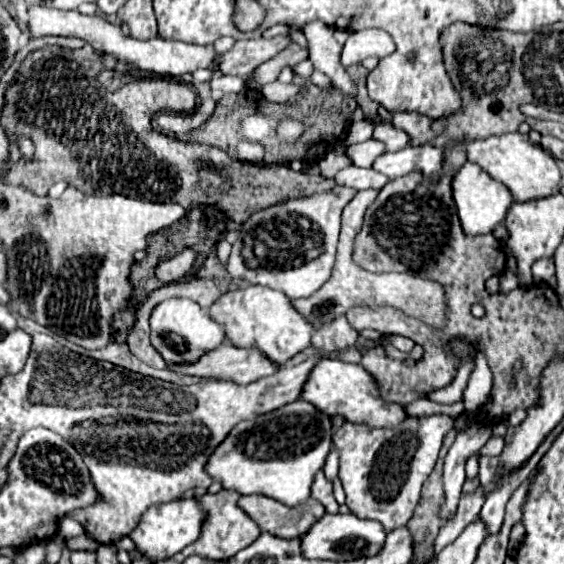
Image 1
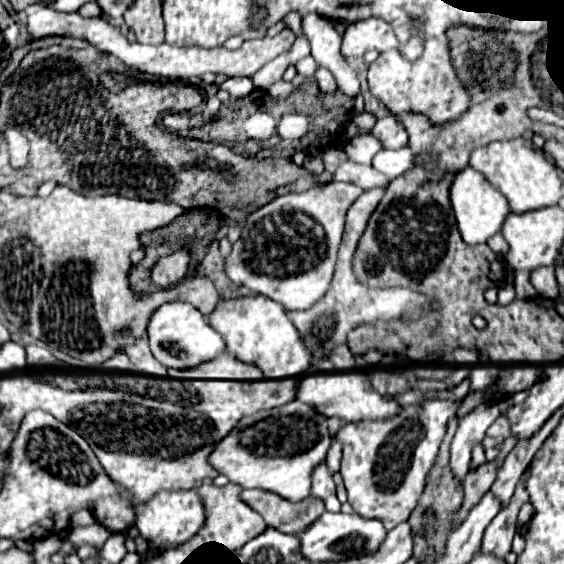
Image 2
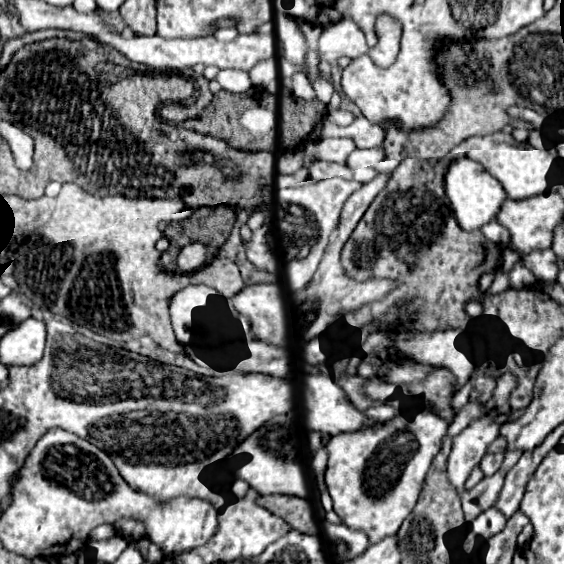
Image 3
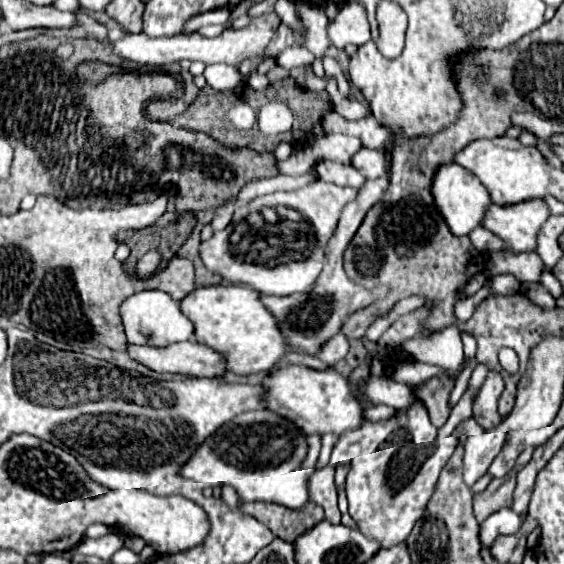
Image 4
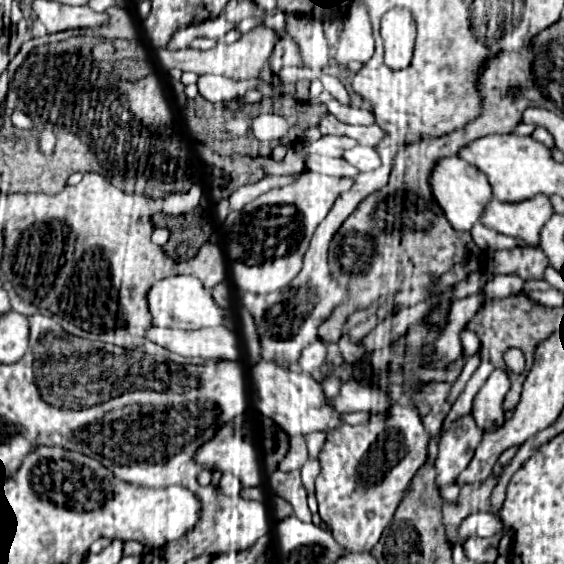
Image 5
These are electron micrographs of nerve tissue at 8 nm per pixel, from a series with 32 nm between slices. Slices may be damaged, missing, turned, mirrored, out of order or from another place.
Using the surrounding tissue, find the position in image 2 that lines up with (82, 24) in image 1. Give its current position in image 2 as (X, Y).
(85, 25)

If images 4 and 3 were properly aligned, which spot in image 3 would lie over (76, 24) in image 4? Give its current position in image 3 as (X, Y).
(92, 25)

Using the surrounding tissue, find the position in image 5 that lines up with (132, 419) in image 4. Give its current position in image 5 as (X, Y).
(156, 409)

